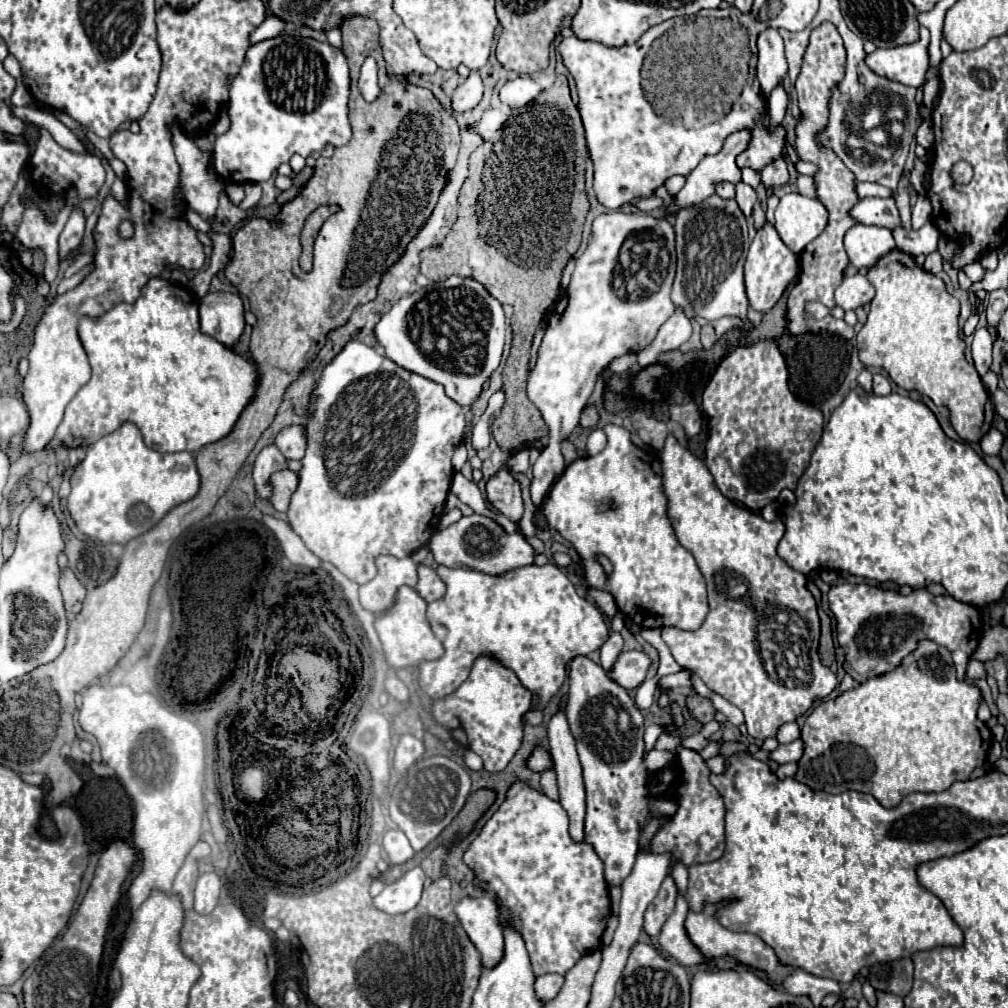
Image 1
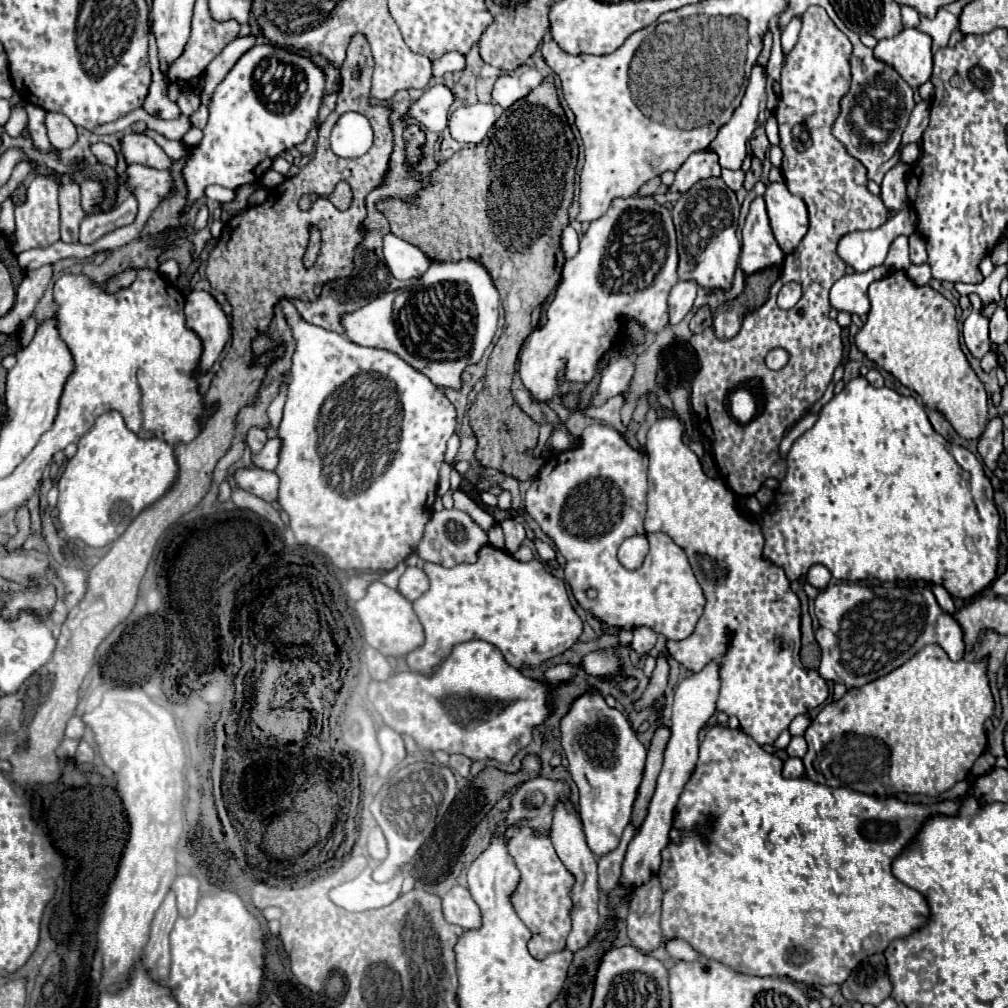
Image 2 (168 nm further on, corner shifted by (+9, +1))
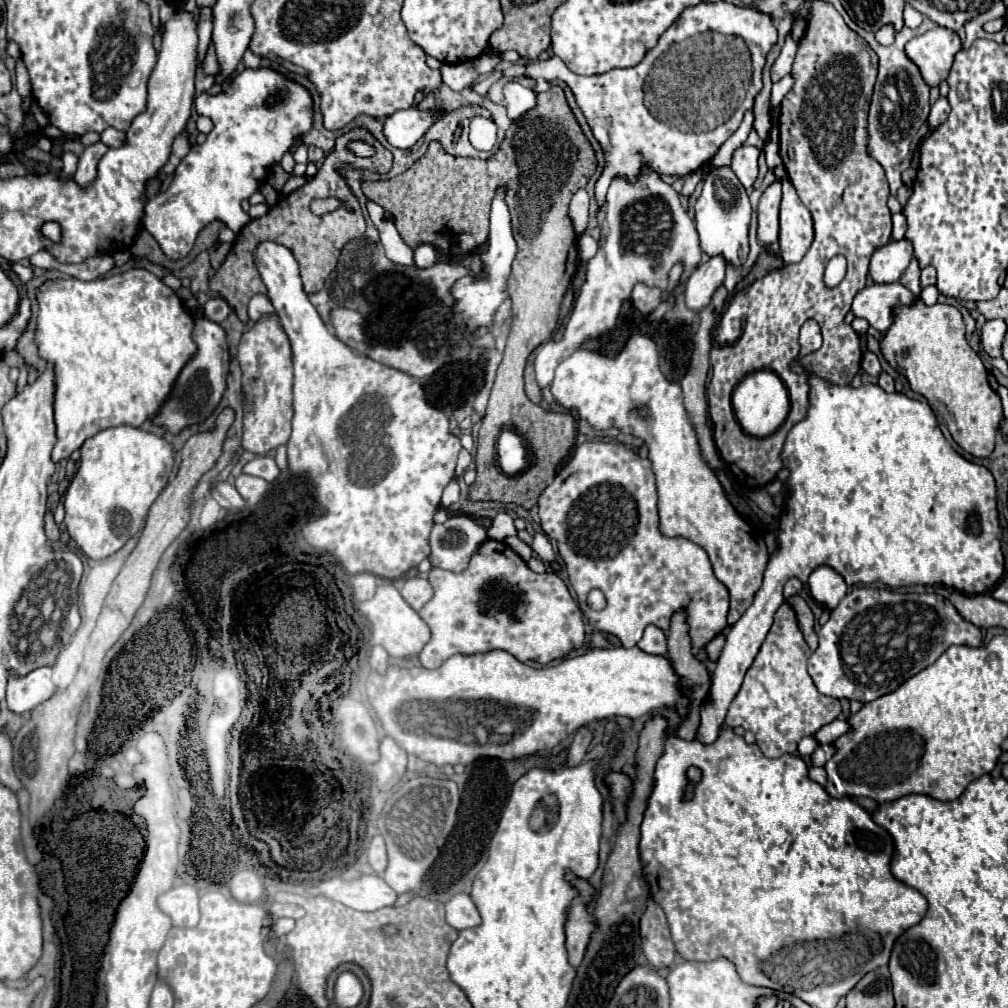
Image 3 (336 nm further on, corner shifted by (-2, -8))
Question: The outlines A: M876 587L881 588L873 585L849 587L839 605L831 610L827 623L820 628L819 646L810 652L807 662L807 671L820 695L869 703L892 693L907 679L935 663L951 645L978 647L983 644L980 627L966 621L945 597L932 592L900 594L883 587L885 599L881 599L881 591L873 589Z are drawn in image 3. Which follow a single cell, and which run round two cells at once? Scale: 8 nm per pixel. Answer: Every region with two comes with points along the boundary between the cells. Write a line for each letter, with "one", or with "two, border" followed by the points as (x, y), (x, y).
A: one

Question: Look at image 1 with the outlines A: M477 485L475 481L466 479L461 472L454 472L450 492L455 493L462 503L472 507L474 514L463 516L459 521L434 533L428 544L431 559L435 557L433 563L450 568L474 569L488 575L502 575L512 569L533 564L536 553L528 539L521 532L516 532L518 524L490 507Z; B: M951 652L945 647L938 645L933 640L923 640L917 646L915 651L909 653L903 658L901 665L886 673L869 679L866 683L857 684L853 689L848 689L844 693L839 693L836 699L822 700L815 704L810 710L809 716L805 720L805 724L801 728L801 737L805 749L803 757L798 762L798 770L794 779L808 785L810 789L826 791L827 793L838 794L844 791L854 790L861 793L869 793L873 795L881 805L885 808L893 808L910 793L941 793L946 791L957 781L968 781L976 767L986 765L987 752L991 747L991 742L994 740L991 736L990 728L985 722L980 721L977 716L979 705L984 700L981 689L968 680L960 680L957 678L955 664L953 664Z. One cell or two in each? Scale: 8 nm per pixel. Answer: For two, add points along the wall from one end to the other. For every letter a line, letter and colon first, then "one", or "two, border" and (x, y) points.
A: two, border (474, 513), (477, 512), (494, 519), (509, 533), (515, 532)
B: one

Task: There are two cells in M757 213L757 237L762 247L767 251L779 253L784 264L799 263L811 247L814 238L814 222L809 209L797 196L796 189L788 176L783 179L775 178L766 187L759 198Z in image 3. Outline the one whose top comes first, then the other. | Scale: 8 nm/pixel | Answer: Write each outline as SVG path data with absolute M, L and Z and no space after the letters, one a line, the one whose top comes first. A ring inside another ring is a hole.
M783 177L779 213L779 254L784 264L799 263L814 238L814 222L809 209L797 196L790 178Z
M775 178L766 187L759 198L758 213L758 241L762 247L773 253L779 253L779 213L782 200L782 182Z

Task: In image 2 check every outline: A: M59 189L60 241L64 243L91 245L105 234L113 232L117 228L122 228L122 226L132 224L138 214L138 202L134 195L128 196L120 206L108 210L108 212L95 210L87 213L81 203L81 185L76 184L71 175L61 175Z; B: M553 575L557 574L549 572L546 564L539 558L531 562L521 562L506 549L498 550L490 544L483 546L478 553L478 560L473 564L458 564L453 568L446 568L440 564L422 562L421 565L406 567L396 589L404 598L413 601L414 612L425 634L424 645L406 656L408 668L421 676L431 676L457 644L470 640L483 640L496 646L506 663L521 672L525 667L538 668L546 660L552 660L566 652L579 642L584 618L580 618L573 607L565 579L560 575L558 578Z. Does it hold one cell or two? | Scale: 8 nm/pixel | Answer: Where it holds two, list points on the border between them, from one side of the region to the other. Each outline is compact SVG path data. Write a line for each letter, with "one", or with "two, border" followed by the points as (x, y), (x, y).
A: two, border (87, 213), (79, 224), (77, 242)
B: two, border (421, 565), (423, 572), (429, 580), (429, 587), (425, 592), (412, 600)

